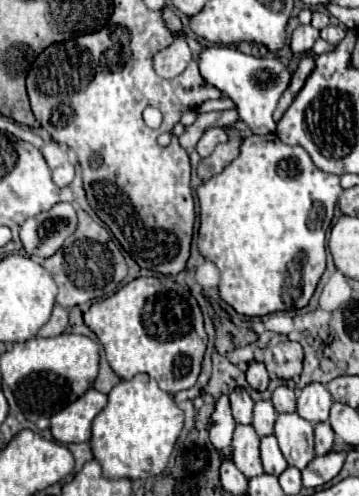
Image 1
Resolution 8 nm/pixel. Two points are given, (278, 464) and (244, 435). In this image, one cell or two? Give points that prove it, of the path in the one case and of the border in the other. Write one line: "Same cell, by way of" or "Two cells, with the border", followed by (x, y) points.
Two cells, with the border (261, 438), (260, 455), (262, 465), (264, 468), (264, 474)

